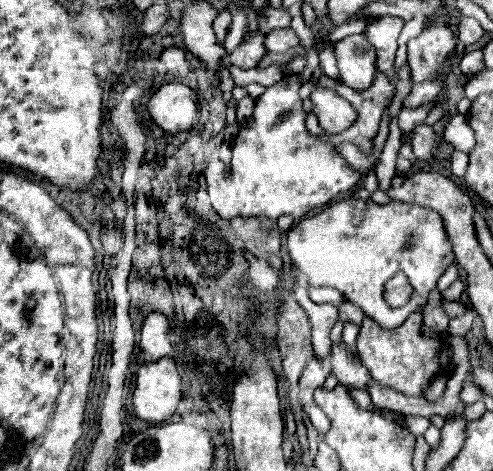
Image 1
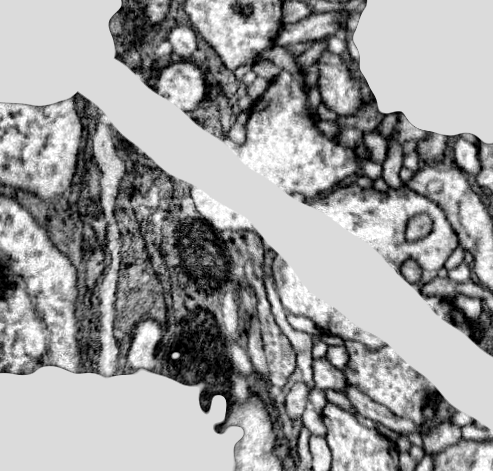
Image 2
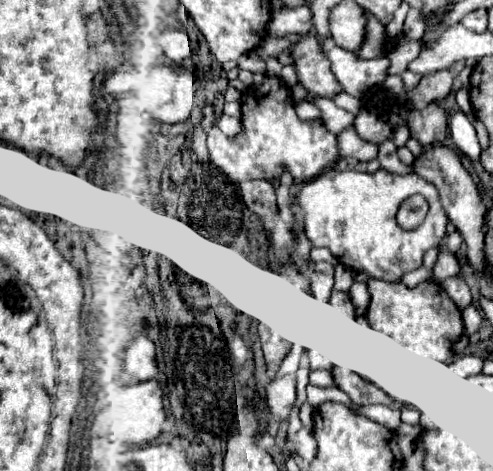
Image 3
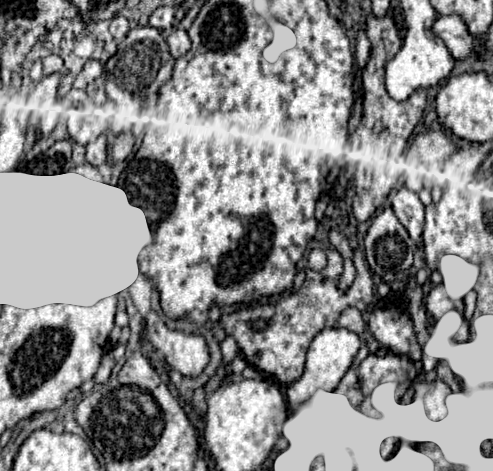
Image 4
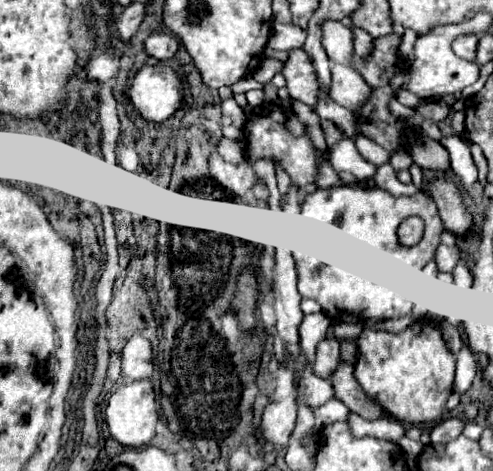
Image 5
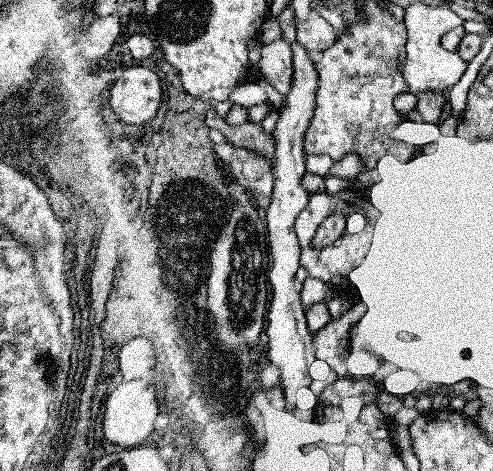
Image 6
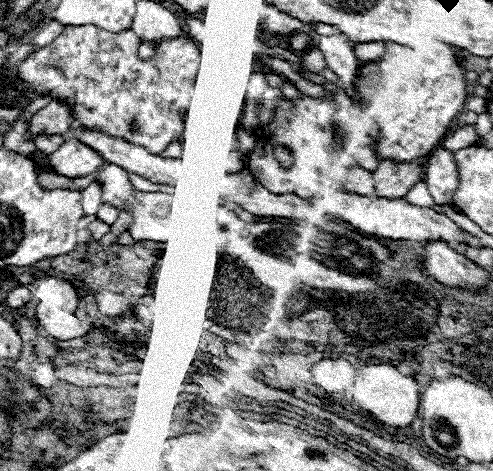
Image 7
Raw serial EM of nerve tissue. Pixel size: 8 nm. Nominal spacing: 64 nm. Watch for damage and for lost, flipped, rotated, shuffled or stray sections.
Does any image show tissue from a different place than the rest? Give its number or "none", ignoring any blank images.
4

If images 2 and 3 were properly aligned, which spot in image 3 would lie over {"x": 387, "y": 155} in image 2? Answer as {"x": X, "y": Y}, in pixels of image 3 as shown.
{"x": 383, "y": 134}

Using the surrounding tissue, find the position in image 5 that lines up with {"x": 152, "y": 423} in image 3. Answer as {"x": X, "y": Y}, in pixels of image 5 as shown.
{"x": 151, "y": 423}

